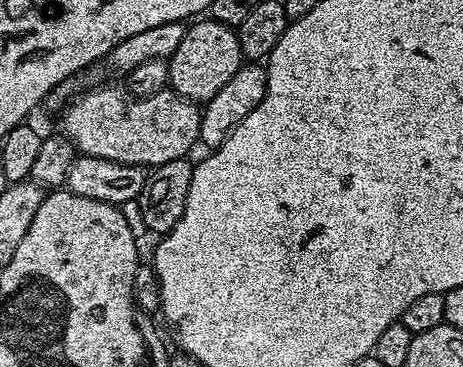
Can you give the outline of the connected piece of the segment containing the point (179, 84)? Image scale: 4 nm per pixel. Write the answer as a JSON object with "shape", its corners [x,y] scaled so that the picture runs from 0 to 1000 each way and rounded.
{"shape":[[[441,52],[417,54],[404,71],[393,117],[384,117],[384,139],[376,139],[376,150],[361,158],[369,240],[406,275],[425,281],[451,275],[462,259],[471,259],[473,243],[497,218],[497,204],[505,204],[505,193],[514,193],[523,174],[512,82],[475,57],[432,54]]]}

